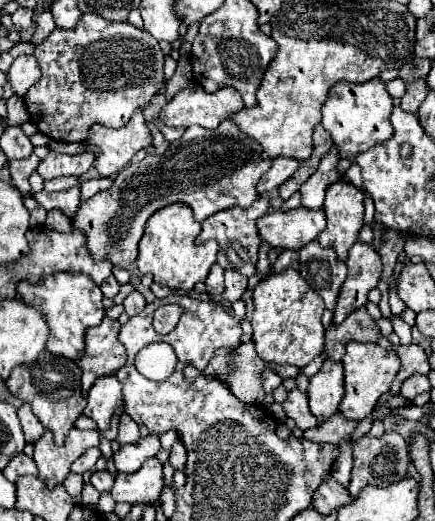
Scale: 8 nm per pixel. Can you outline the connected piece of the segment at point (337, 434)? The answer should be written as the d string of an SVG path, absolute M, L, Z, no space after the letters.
M336 414L328 422L322 422L316 428L306 430L304 438L310 440L310 442L318 442L318 444L334 444L334 446L338 446L342 440L350 440L356 426L358 426L356 420L348 420L342 414Z

